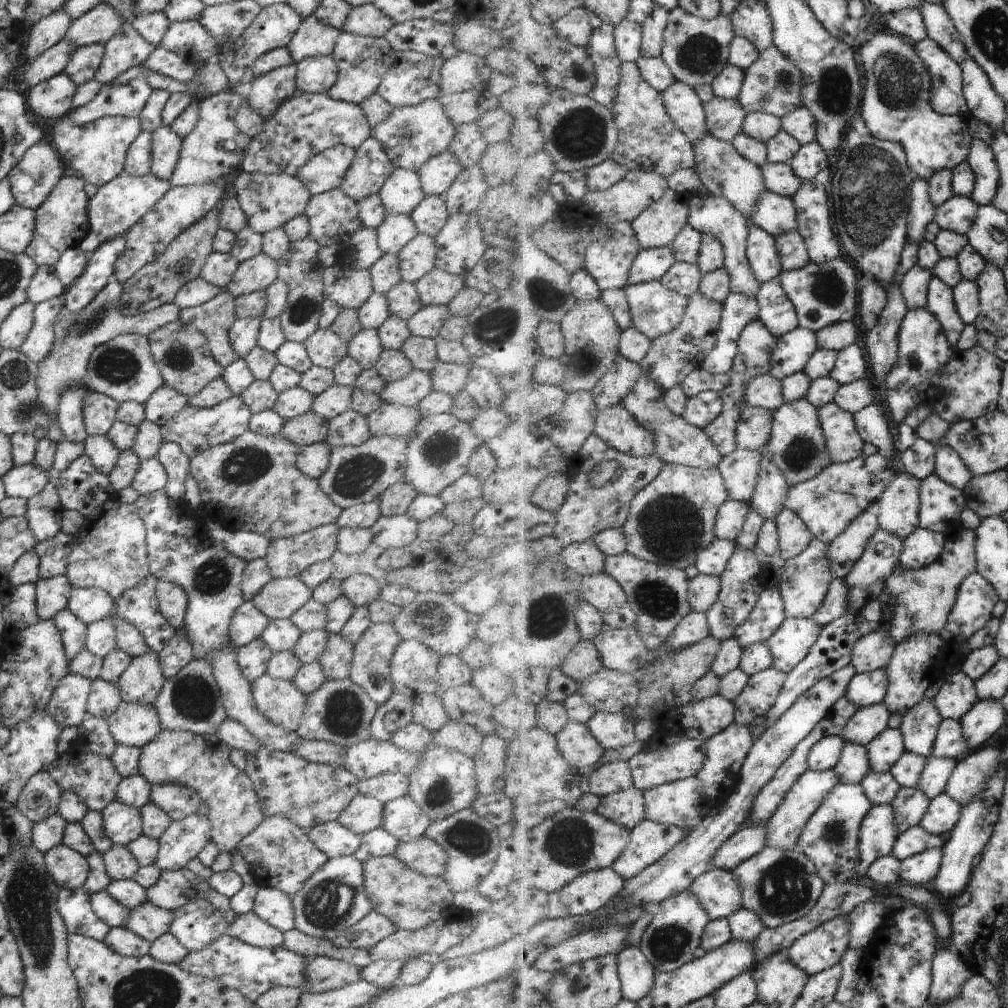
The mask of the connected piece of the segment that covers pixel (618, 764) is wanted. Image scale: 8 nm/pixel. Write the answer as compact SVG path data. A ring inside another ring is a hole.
M619 760L604 763L589 778L590 792L596 796L611 795L635 786L635 773L630 762Z

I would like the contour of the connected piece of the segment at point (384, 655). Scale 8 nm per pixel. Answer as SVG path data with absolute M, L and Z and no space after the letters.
M373 623L370 628L364 632L362 638L356 642L353 652L353 663L349 679L364 688L366 694L380 706L392 696L392 680L388 676L390 660L396 652L396 646L400 644L401 638L398 636L393 623Z

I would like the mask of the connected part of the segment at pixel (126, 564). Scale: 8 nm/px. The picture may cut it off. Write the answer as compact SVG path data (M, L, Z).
M115 496L106 500L94 515L85 517L72 540L65 575L72 588L98 587L116 601L124 596L126 590L134 588L150 575L148 566L146 529L136 505L122 502Z

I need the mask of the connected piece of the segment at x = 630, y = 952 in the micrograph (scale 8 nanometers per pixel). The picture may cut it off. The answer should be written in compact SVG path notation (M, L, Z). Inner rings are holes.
M629 946L619 955L619 974L626 999L644 1000L655 988L658 970L641 946Z

